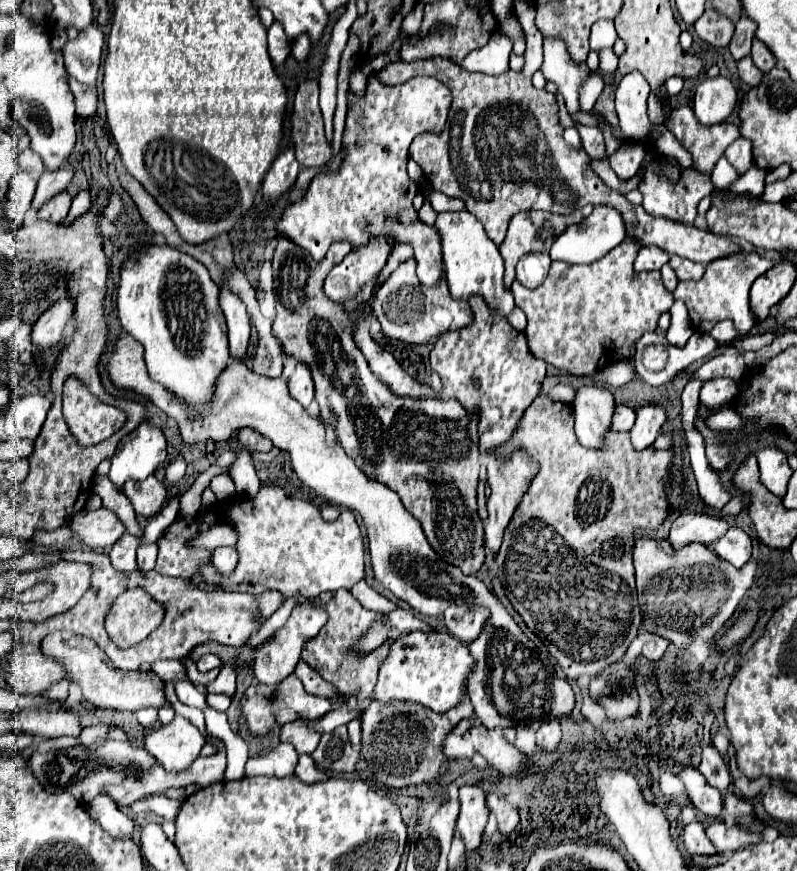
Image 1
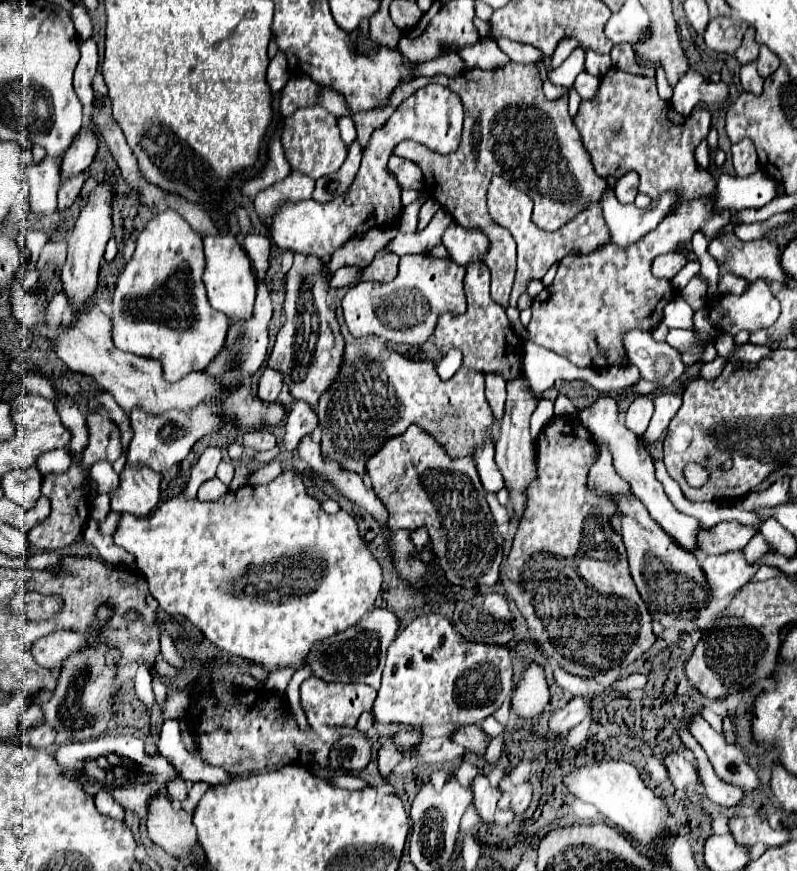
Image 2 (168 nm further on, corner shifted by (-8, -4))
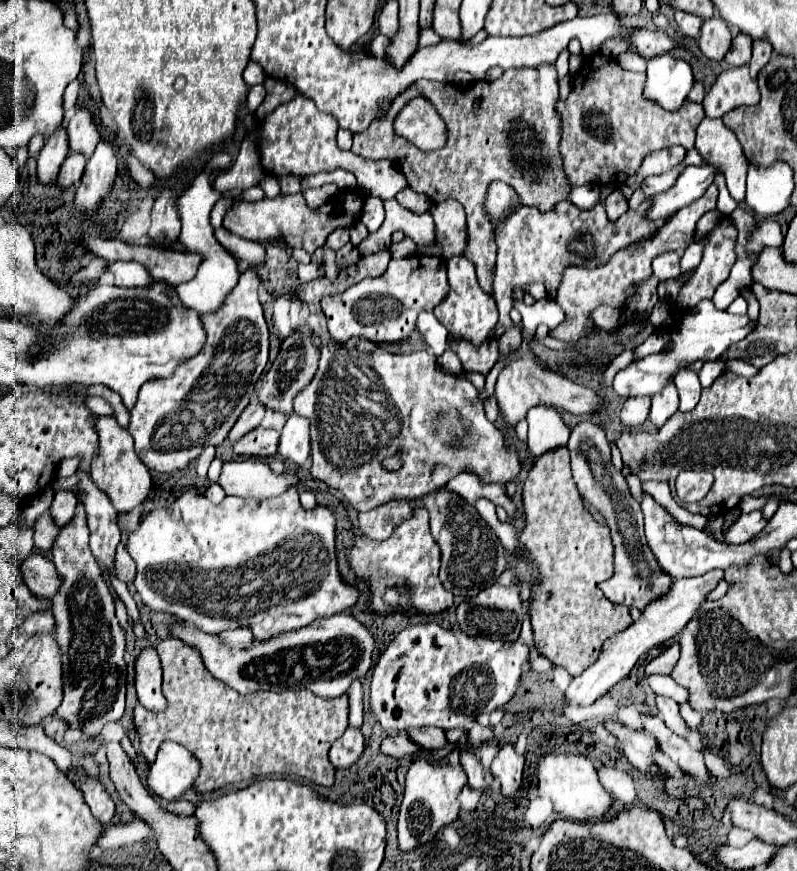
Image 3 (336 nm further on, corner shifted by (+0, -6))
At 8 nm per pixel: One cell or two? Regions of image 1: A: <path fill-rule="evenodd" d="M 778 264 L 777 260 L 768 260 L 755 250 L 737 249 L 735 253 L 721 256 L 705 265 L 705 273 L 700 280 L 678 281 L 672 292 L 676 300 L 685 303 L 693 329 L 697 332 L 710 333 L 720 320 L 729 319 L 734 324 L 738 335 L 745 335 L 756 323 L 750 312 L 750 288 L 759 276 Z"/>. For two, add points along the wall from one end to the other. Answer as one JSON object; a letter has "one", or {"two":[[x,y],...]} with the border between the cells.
{"A":"one"}

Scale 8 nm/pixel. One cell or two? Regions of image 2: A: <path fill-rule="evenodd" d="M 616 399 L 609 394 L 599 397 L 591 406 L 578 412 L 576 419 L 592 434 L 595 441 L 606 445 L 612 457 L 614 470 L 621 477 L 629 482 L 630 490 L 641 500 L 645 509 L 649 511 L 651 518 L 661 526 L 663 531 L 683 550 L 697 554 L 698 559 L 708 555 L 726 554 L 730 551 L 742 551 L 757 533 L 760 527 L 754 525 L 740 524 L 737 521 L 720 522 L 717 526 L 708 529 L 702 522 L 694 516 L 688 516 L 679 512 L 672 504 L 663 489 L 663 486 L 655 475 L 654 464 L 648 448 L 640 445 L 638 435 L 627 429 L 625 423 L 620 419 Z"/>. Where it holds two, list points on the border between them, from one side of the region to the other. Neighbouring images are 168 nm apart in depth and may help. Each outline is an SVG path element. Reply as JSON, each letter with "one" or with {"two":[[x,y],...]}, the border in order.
{"A":{"two":[[707,529],[697,536],[697,544],[699,546],[697,553]]}}

